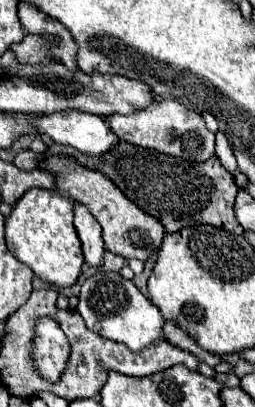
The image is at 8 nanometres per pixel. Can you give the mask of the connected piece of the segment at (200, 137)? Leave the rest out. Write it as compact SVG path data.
M158 98L154 104L150 104L144 110L138 110L128 116L114 114L106 120L112 132L128 144L152 148L156 152L178 156L190 162L206 162L208 158L214 156L214 132L206 128L202 116L196 110L186 108L182 102L174 98Z

